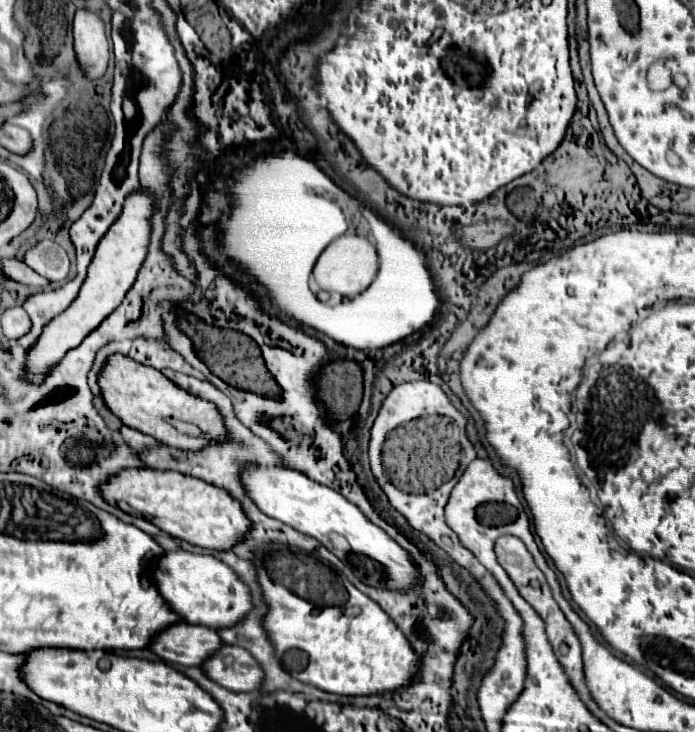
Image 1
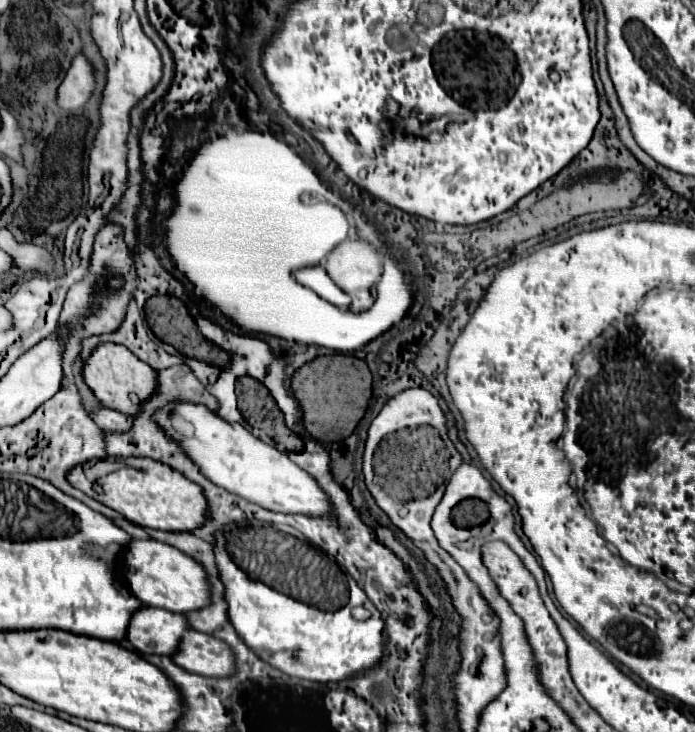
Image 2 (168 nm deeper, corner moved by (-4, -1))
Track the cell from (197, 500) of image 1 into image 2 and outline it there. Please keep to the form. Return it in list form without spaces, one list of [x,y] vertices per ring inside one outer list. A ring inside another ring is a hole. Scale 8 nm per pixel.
[[[107,457],[101,461],[101,465],[107,465],[107,473],[91,479],[91,469],[99,461],[89,461],[87,465],[81,465],[79,469],[73,469],[69,473],[71,485],[81,489],[85,495],[97,499],[99,503],[119,511],[129,521],[149,527],[149,529],[161,529],[161,531],[195,531],[203,527],[209,521],[209,503],[203,495],[203,489],[183,477],[183,473],[167,467],[165,463],[153,461],[153,459],[141,459],[141,457]]]

